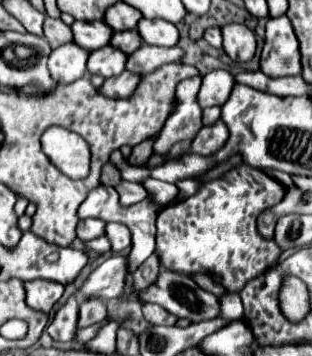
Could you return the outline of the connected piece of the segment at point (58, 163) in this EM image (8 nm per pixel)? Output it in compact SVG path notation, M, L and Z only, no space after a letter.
M52 126L42 136L42 148L52 164L64 172L68 178L82 179L88 176L90 167L90 148L74 132L66 132L60 126Z

